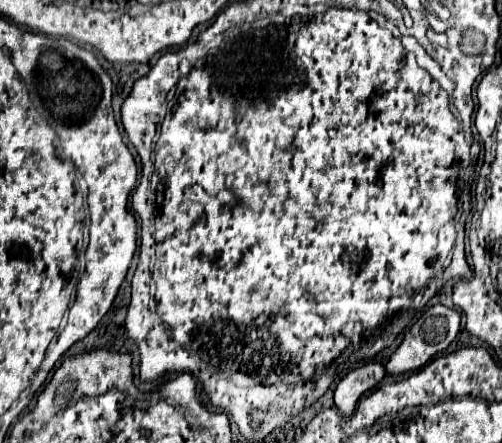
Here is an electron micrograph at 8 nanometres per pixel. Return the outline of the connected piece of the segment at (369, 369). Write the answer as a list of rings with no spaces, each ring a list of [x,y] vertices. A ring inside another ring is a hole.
[[[367,363],[349,371],[335,389],[335,405],[343,415],[351,415],[359,397],[373,389],[385,377],[385,367],[381,363]]]

